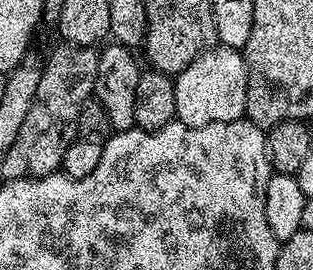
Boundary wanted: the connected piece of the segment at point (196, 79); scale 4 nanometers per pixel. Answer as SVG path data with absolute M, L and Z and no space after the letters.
M216 45L204 50L183 72L176 75L176 121L185 126L206 126L216 122L240 122L245 118L247 104L247 64L245 55L230 46Z

